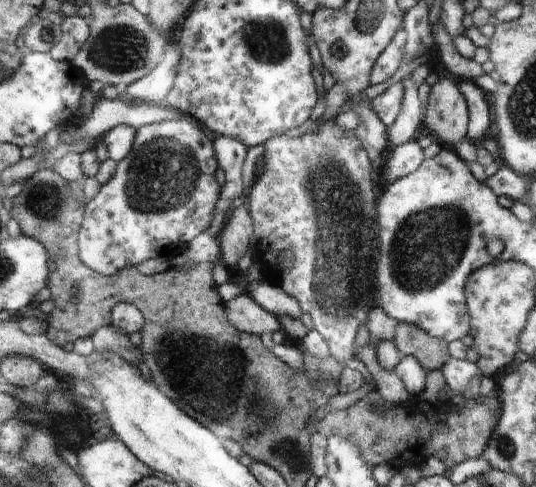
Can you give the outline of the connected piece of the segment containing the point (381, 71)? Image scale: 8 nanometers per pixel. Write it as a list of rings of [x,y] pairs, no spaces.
[[[401,30],[396,34],[393,40],[389,42],[388,48],[381,53],[381,56],[377,58],[377,62],[373,66],[372,76],[370,77],[370,86],[372,84],[384,82],[398,70],[400,62],[404,59],[406,41],[406,31]]]

